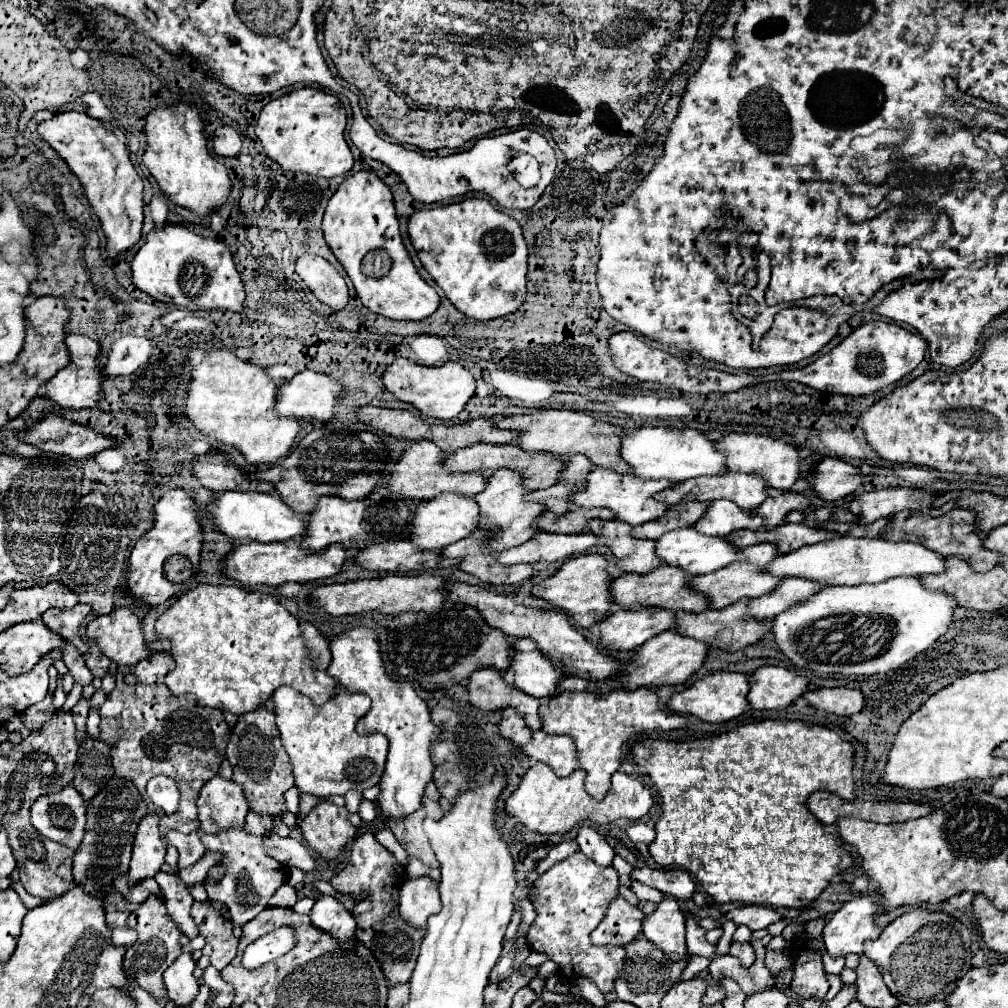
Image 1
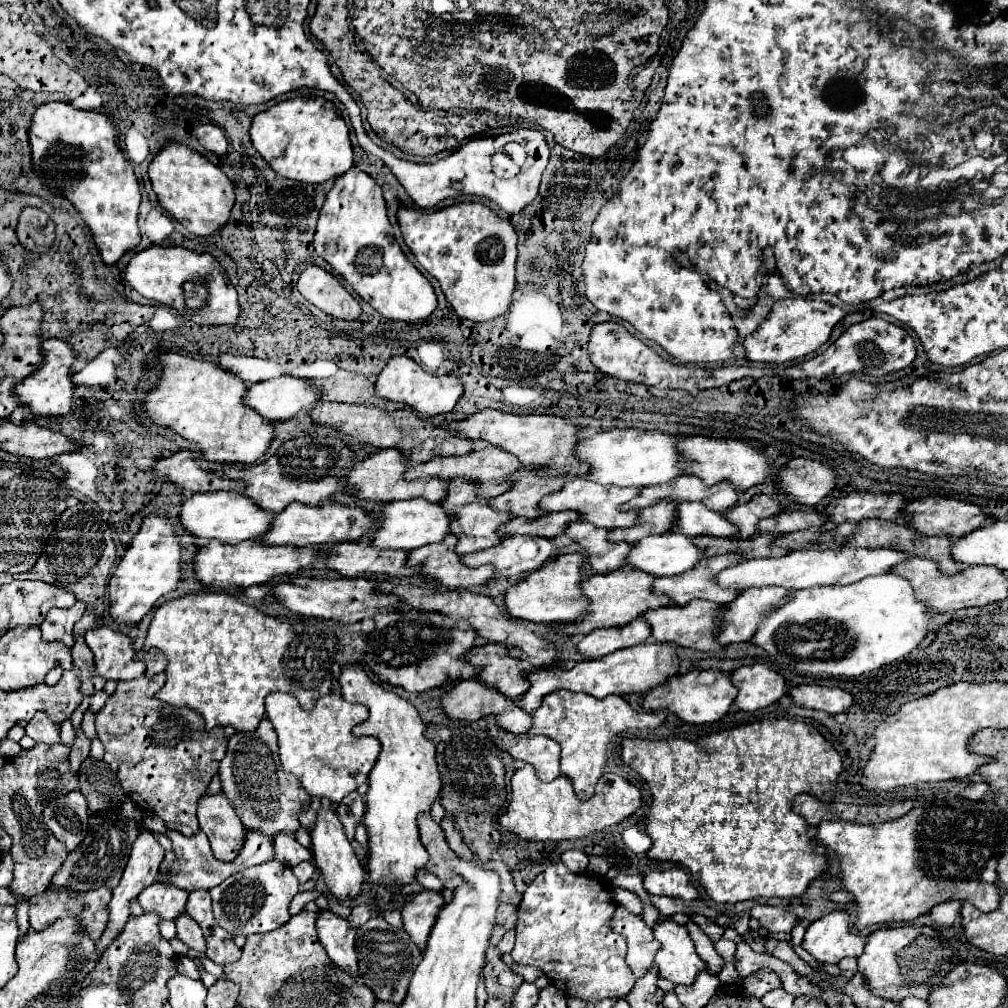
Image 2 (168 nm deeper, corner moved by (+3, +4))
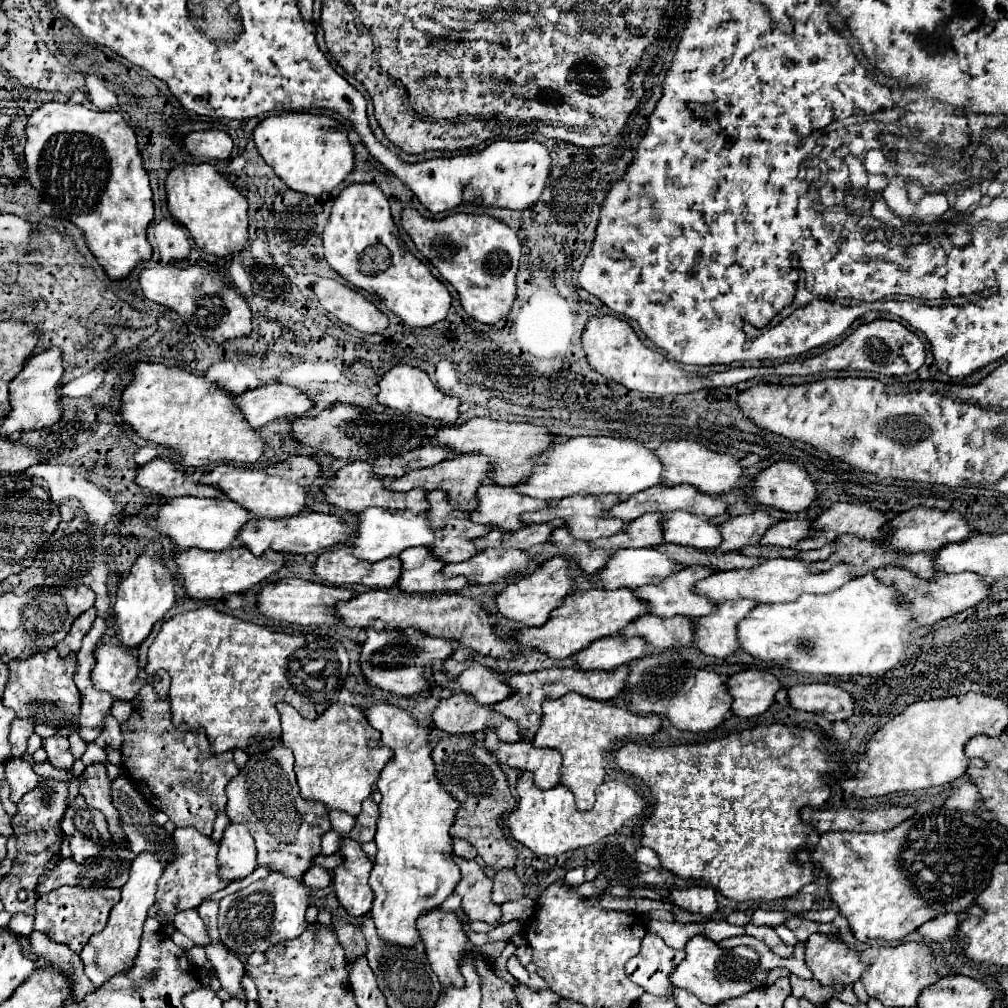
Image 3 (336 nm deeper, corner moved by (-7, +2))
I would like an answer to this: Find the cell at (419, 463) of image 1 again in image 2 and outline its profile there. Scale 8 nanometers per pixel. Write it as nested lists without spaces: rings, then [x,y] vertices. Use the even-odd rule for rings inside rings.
[[[380,450],[372,456],[368,456],[362,462],[356,462],[354,468],[348,472],[346,480],[348,484],[352,484],[354,494],[362,500],[374,500],[374,502],[392,502],[392,500],[410,500],[410,498],[426,498],[428,502],[440,502],[446,496],[448,490],[448,482],[440,480],[440,478],[420,478],[414,482],[406,482],[402,478],[404,470],[406,470],[406,456],[402,458],[402,454],[398,450]]]

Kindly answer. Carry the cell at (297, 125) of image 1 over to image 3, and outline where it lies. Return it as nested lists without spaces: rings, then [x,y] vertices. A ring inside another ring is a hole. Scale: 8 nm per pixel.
[[[284,112],[268,116],[254,128],[254,142],[282,182],[304,194],[332,192],[354,168],[354,146],[348,140],[348,132],[340,122],[324,114]]]

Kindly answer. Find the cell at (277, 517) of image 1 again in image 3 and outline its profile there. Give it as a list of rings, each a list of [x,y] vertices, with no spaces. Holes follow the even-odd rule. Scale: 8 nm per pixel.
[[[180,496],[166,500],[166,504],[156,512],[156,516],[150,520],[150,526],[156,528],[160,534],[170,536],[178,548],[202,548],[220,552],[226,548],[232,548],[238,544],[238,534],[244,528],[244,524],[252,518],[252,512],[244,510],[244,506],[224,498],[192,498],[192,496]]]

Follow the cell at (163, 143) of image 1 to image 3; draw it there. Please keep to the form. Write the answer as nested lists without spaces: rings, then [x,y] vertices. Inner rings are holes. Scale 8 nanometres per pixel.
[[[188,164],[168,172],[166,178],[168,210],[182,226],[188,228],[196,246],[208,254],[228,256],[240,252],[248,242],[248,202],[212,164]]]

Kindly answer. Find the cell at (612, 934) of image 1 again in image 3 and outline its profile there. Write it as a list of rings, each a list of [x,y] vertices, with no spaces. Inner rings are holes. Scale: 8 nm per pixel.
[[[646,932],[640,954],[636,954],[626,964],[626,974],[646,992],[656,996],[666,996],[672,990],[668,974],[672,972],[672,966],[680,964],[682,960],[684,960],[684,950],[674,950],[666,946],[666,942],[660,936]]]

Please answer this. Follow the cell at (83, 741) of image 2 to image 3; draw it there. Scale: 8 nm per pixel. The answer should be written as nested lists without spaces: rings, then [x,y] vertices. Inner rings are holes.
[[[94,762],[86,766],[78,788],[80,788],[80,794],[86,798],[88,806],[100,810],[106,816],[112,838],[116,842],[126,842],[126,836],[120,830],[118,812],[110,802],[110,778],[106,776],[106,766],[102,762]]]

